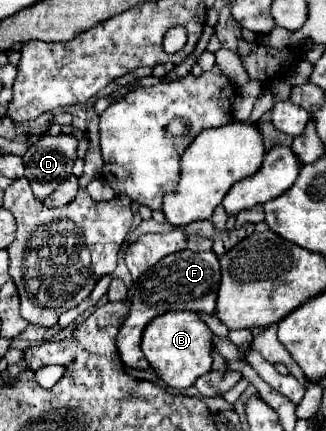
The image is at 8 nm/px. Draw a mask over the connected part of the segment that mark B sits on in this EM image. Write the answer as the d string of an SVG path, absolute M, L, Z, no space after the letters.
M167 312L153 318L143 330L141 348L151 368L171 388L189 388L195 380L211 370L211 336L213 332L195 312Z

